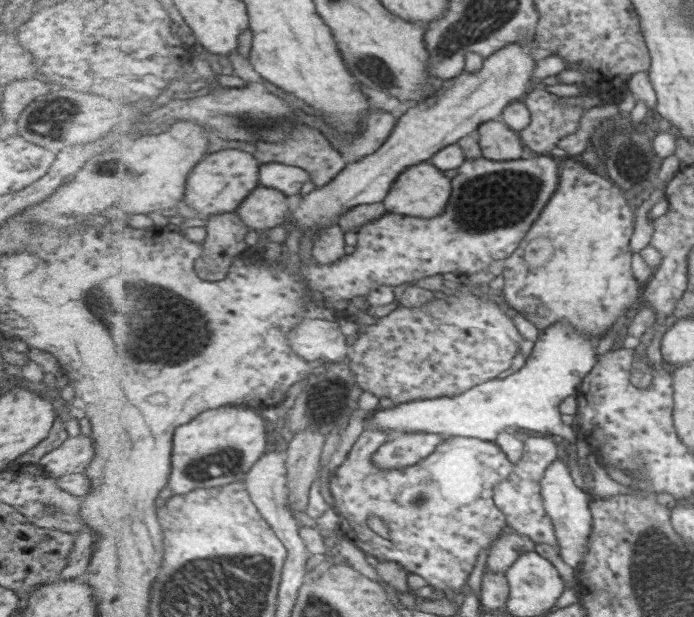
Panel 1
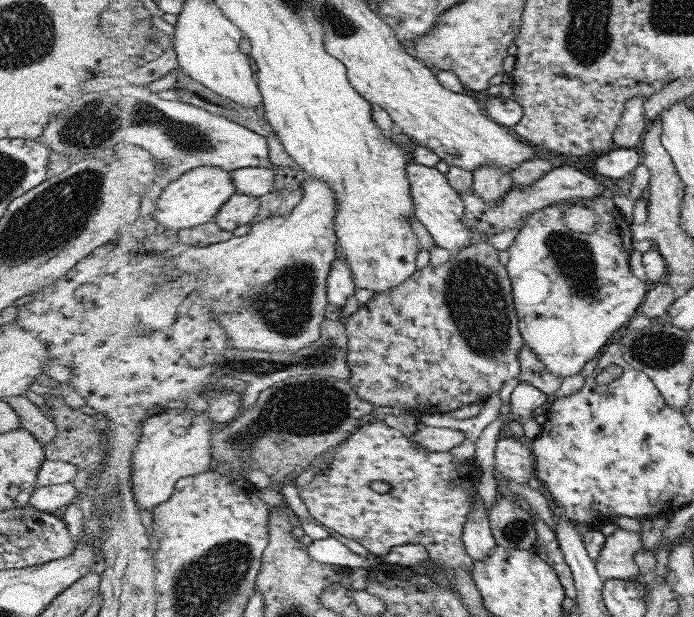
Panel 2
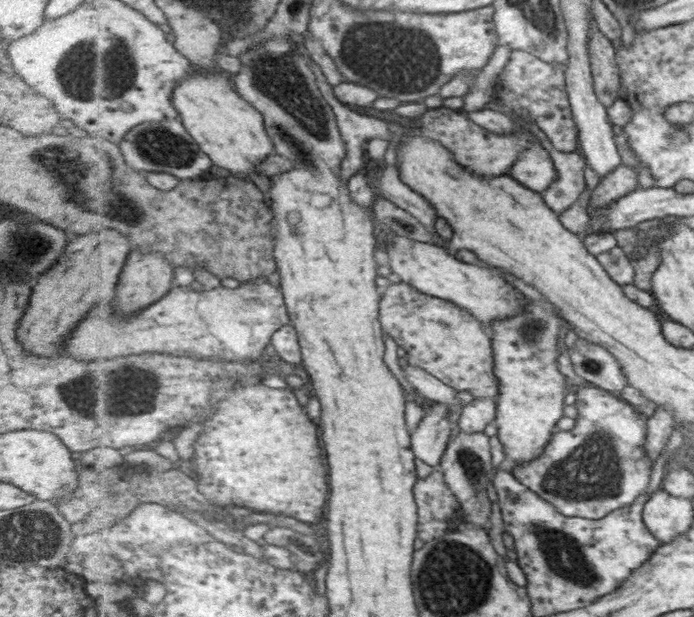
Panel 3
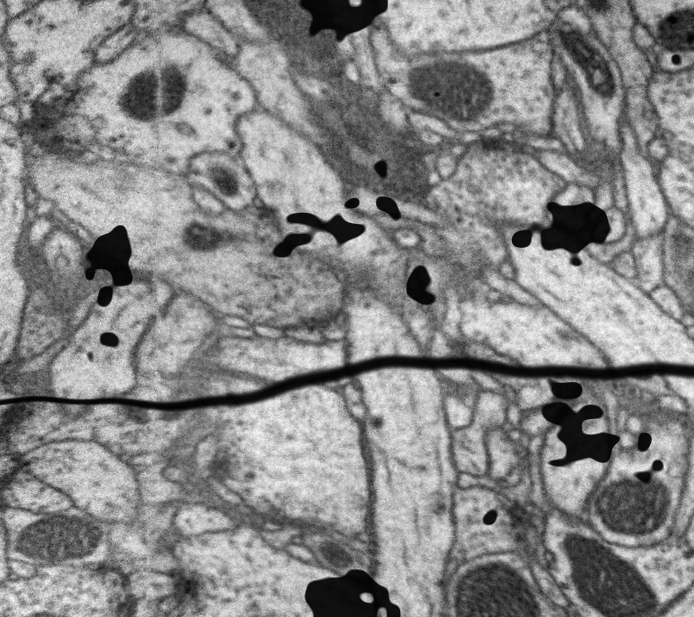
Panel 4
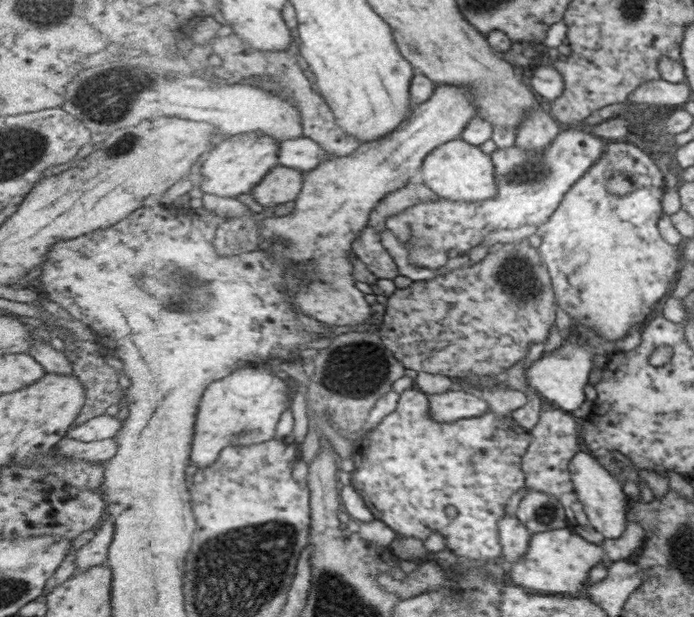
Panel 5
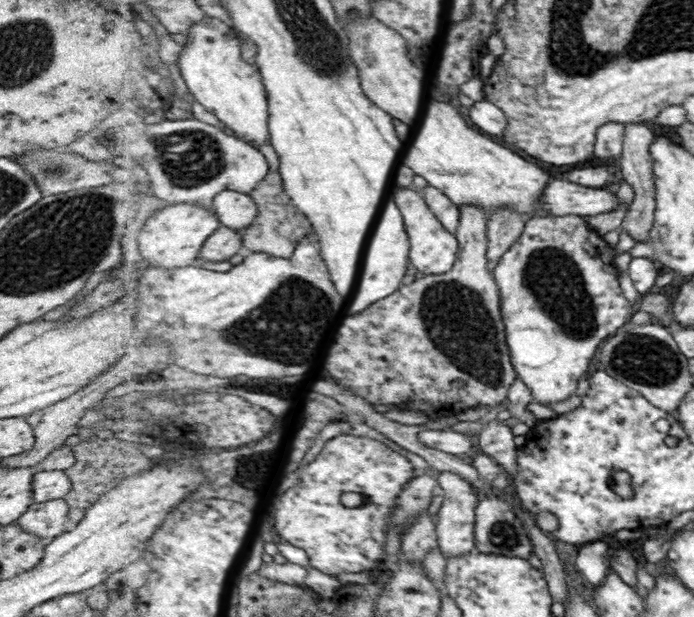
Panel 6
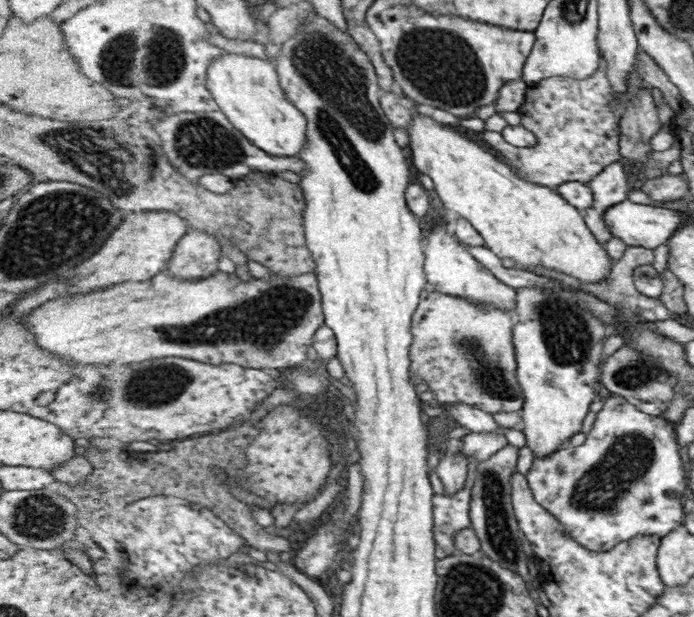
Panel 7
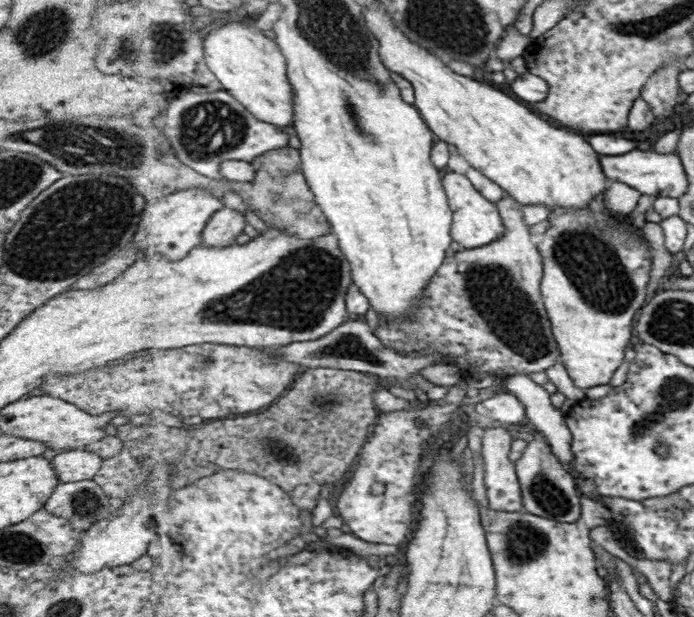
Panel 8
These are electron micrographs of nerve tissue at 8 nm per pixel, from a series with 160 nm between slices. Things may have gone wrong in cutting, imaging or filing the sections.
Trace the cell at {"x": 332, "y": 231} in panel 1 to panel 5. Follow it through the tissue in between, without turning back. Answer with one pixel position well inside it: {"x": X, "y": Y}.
{"x": 369, "y": 249}

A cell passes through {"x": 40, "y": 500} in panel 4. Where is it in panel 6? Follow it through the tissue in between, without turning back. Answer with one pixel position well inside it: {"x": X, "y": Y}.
{"x": 47, "y": 485}

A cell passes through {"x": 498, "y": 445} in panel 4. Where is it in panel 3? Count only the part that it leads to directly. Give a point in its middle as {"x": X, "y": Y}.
{"x": 468, "y": 465}

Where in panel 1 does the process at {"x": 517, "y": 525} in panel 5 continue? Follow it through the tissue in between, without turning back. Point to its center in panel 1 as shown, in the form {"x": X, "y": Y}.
{"x": 495, "y": 585}

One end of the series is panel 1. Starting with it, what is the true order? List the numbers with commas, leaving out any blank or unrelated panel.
1, 5, 2, 6, 8, 7, 3, 4

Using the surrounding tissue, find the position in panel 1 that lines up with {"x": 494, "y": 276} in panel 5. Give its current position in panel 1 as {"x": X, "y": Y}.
{"x": 457, "y": 300}

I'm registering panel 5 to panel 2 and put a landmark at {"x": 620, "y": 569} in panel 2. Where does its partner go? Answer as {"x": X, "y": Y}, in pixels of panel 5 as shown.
{"x": 651, "y": 538}

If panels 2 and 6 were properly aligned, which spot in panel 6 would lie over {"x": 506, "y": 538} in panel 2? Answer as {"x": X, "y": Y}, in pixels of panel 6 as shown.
{"x": 493, "y": 553}

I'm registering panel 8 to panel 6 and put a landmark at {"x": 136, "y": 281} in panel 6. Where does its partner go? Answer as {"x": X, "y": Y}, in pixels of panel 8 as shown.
{"x": 159, "y": 254}

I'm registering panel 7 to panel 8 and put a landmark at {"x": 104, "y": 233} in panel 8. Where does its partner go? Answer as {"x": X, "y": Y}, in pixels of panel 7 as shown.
{"x": 87, "y": 237}

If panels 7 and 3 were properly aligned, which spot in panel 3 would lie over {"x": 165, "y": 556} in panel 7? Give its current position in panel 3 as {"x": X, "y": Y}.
{"x": 157, "y": 561}

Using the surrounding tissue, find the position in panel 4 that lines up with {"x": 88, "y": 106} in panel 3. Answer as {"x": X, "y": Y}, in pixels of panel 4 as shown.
{"x": 148, "y": 128}

